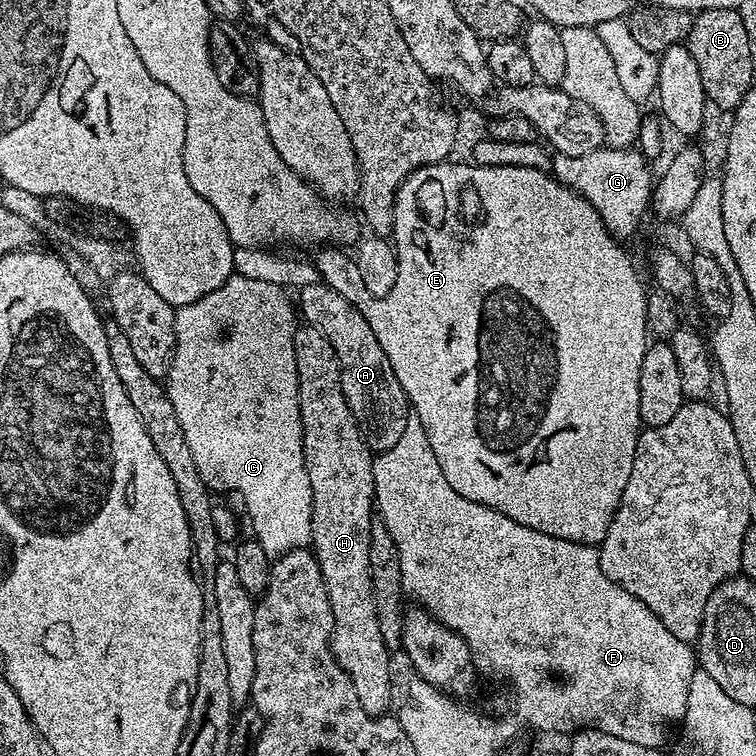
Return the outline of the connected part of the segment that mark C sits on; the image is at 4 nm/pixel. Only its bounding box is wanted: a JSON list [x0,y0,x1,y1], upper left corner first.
[166,292,312,558]

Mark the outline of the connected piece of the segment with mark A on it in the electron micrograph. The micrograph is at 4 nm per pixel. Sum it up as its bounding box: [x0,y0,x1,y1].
[298,283,410,453]

